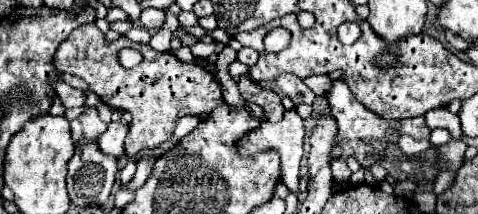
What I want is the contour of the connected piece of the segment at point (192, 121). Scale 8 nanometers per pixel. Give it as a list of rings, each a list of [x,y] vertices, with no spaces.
[[[183,116],[183,118],[177,122],[177,128],[175,128],[173,136],[175,136],[177,140],[183,140],[189,132],[195,130],[197,124],[199,124],[199,118],[197,118],[197,116]]]

